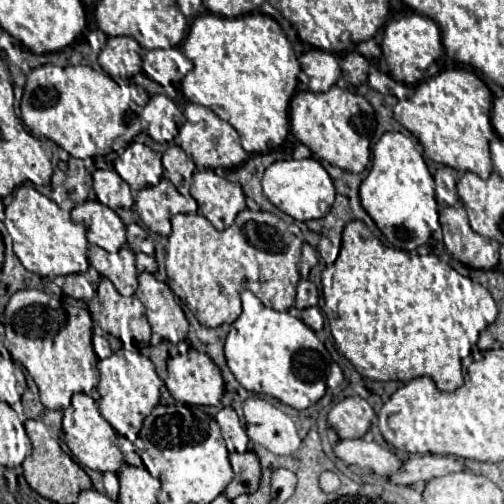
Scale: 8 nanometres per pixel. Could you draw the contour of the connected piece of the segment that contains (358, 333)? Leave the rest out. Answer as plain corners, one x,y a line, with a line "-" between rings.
360,220
346,224
342,248
334,262
334,270
321,274
323,312
329,322
335,345
354,364
356,372
370,380
400,380
408,382
418,376
428,376
444,392
462,386
462,358
470,354
480,330
486,330
498,316
498,308
490,292
460,276
450,264
438,256
420,256
384,246

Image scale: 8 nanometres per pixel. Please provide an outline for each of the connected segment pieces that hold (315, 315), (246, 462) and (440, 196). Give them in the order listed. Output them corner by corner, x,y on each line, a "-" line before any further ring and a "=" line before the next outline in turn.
312,306
312,308
304,308
302,312
300,312
300,318
302,318
302,322
306,324
306,326
310,326
312,330
322,330
322,324
324,324
324,318
322,318
322,312
316,308
316,306
=
248,450
244,454
230,454
230,464
234,470
234,480
226,486
224,496
228,500
234,500
240,494
250,494
258,488
260,482
260,464
258,464
258,456
=
442,166
434,174
436,180
436,202
440,208
444,206
454,206
458,202
458,192
456,192
456,182
458,182
458,172
454,168

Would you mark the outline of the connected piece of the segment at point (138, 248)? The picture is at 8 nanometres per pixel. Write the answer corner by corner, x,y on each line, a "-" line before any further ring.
130,224
126,228
126,236
128,236
128,246
132,248
132,252
144,252
144,254
154,254
154,244
152,244
152,238
150,234
138,226
138,224

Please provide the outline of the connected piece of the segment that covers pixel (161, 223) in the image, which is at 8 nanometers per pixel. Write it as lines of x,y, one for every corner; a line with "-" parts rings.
163,178
158,186
144,188
136,194
132,210
156,234
170,234
170,216
196,212
196,202
184,198
175,186

